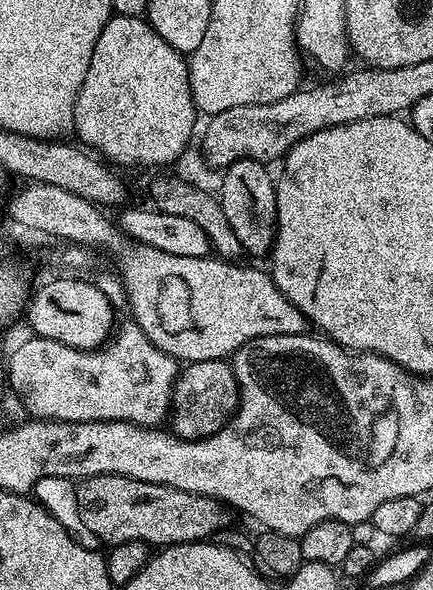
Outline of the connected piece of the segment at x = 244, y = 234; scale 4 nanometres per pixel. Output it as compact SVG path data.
M241 157L225 170L222 177L222 195L220 202L224 215L227 217L236 238L242 244L243 250L254 257L265 258L271 252L276 226L278 224L278 208L276 207L275 178L261 161L253 161L251 157Z

